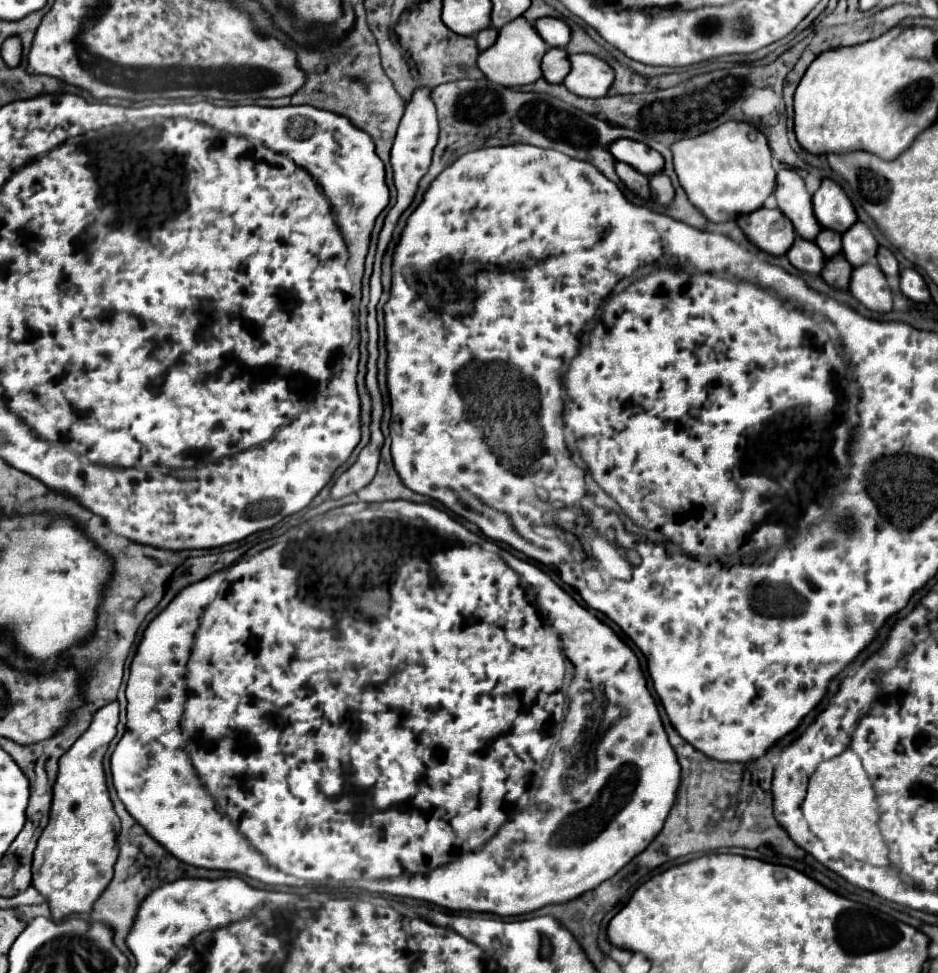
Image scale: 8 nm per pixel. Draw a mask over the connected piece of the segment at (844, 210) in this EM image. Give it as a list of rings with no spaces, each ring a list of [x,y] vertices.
[[[822,179],[818,191],[812,197],[812,203],[816,219],[826,229],[836,229],[844,233],[844,229],[848,229],[848,225],[854,225],[858,219],[852,201],[832,179]]]

